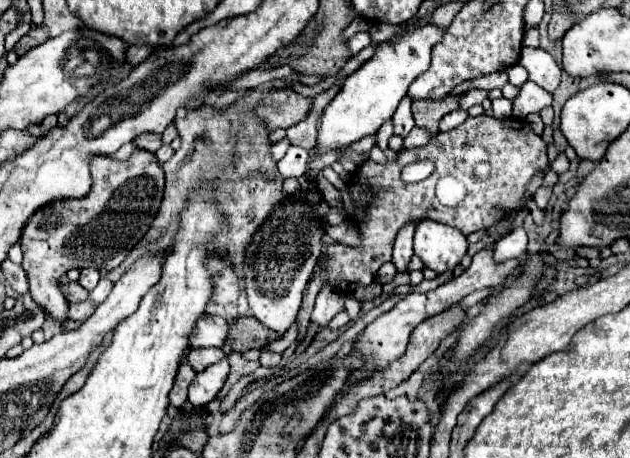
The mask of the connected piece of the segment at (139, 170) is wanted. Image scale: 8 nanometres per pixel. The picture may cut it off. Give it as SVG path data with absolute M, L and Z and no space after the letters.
M133 150L131 158L117 162L105 156L91 156L91 190L83 198L55 200L39 208L21 232L23 268L29 278L33 300L57 320L67 320L69 302L59 290L59 278L71 268L97 268L109 272L117 268L129 250L149 230L165 190L165 174L153 152Z

